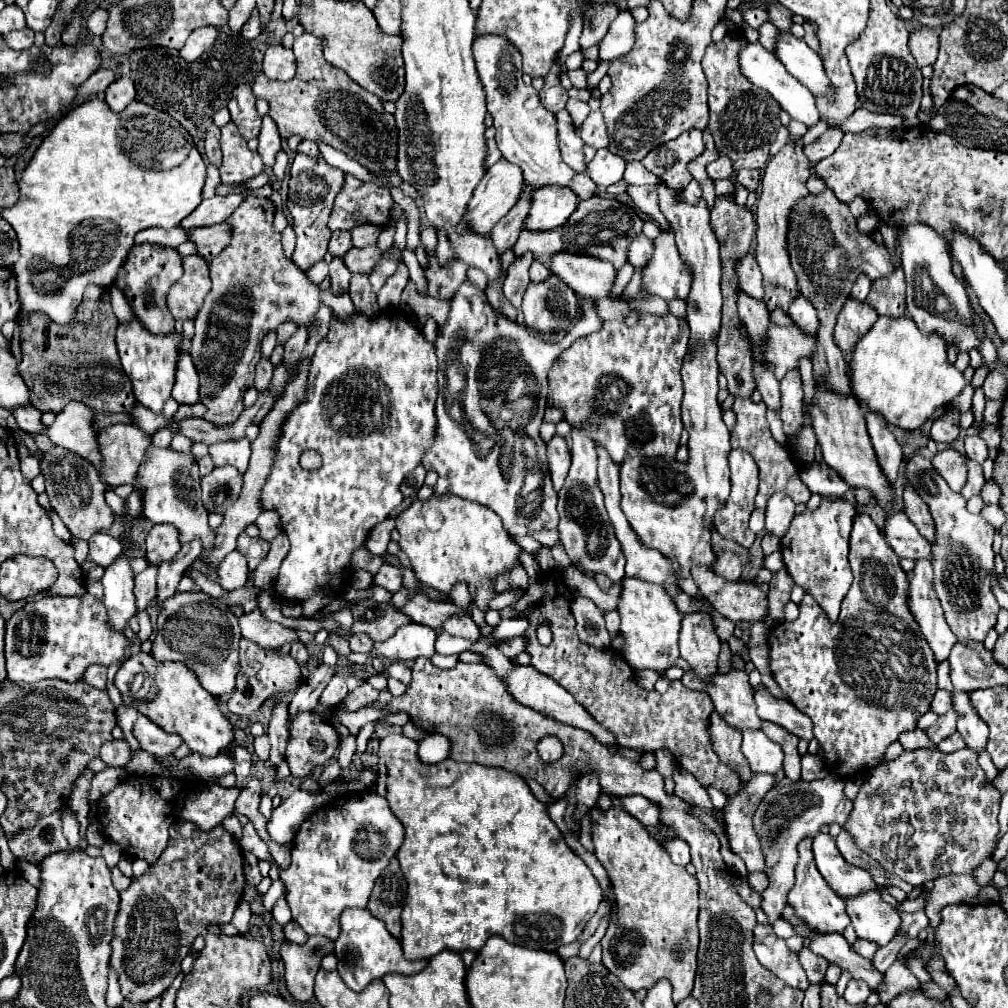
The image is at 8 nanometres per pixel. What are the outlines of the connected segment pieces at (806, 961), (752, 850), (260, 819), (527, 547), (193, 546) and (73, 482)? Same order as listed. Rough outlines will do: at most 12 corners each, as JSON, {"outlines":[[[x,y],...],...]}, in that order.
{"outlines":[[[801,949],[799,961],[809,983],[821,983],[829,963]],[[754,774],[721,809],[725,835],[749,873],[765,873],[752,817],[774,775]],[[247,781],[237,797],[235,813],[261,833],[267,819],[259,811],[261,783]],[[511,537],[523,551],[535,555],[541,545],[531,537]],[[197,539],[157,565],[157,601],[175,595],[185,569],[199,557]],[[61,447],[39,451],[51,509],[73,537],[107,531],[107,485],[83,457]]]}

